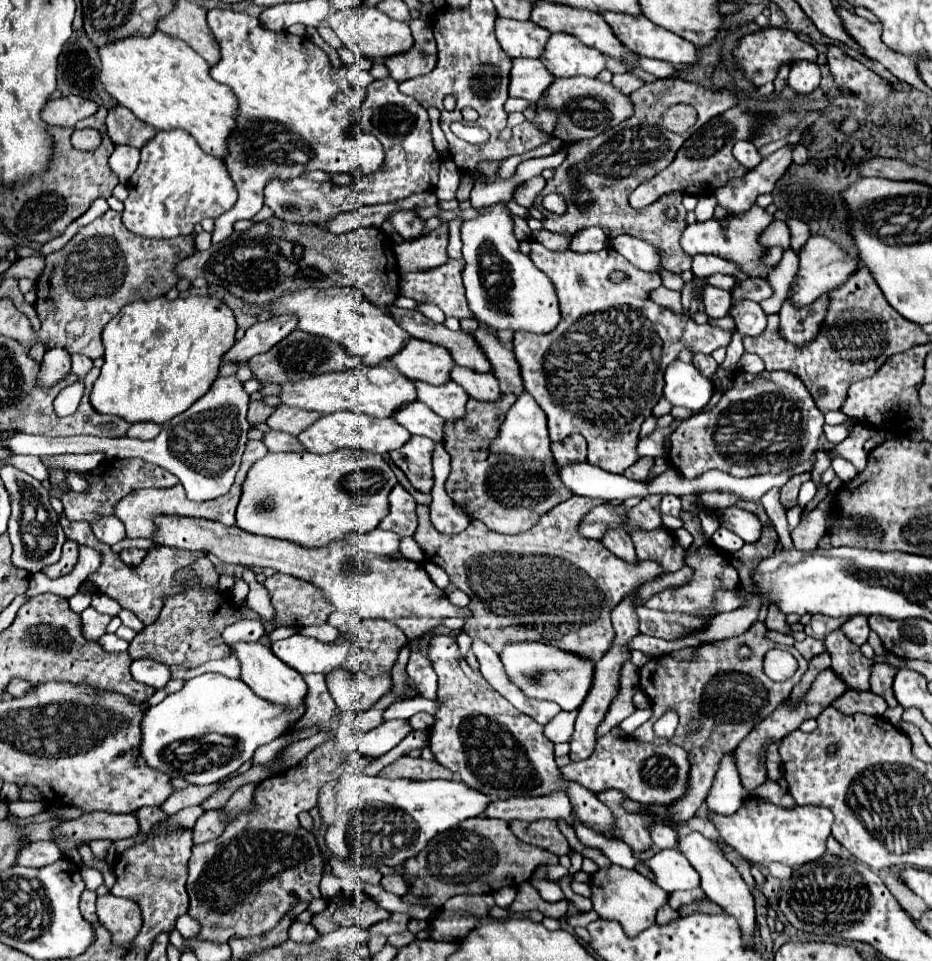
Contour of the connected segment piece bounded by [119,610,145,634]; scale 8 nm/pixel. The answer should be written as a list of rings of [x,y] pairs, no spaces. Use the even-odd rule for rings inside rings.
[[[121,610],[121,614],[119,614],[119,618],[123,620],[123,624],[127,626],[127,628],[131,628],[131,630],[135,630],[137,634],[139,632],[143,632],[143,628],[145,628],[145,624],[137,618],[137,616],[133,616],[129,610]]]

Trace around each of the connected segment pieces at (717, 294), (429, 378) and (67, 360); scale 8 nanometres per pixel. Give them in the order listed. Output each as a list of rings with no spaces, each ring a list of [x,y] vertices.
[[[709,286],[703,290],[703,306],[709,318],[723,318],[731,308],[731,294],[717,286]]]
[[[411,338],[405,348],[391,358],[391,364],[411,380],[423,380],[439,386],[451,380],[449,374],[455,360],[443,346]]]
[[[53,348],[45,352],[37,386],[55,386],[71,374],[71,354],[63,348]]]

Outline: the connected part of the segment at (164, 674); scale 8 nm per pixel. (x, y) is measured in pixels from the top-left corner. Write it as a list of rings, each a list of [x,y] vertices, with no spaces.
[[[137,660],[131,664],[131,674],[135,680],[153,686],[153,688],[163,688],[169,682],[169,668],[155,662],[155,660]]]

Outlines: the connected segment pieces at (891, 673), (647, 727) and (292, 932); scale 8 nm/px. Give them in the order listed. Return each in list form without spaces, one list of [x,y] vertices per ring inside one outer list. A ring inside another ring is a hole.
[[[875,664],[873,674],[871,674],[871,692],[885,698],[889,708],[897,706],[897,700],[891,692],[891,684],[893,684],[895,674],[897,674],[897,668],[893,668],[889,664]]]
[[[651,720],[645,722],[645,724],[643,724],[641,728],[637,728],[631,736],[633,736],[635,740],[639,740],[639,742],[661,742],[661,740],[655,740],[657,734],[653,732],[653,724],[655,724],[655,722],[651,722]]]
[[[295,920],[293,924],[291,924],[291,928],[289,928],[289,938],[293,940],[293,942],[313,942],[313,940],[317,940],[317,930],[315,930],[315,926],[313,924],[309,924],[309,922],[299,922],[299,920]]]

